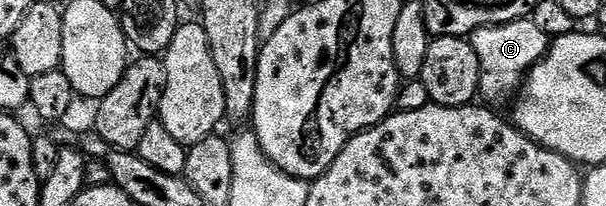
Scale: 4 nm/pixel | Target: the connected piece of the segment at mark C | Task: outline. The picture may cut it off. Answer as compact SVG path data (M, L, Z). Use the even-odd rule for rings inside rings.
M530 17L482 27L471 32L469 38L479 62L479 95L487 98L484 100L491 105L509 98L511 94L514 96L520 90L521 80L546 55L549 46L548 35L541 33Z

